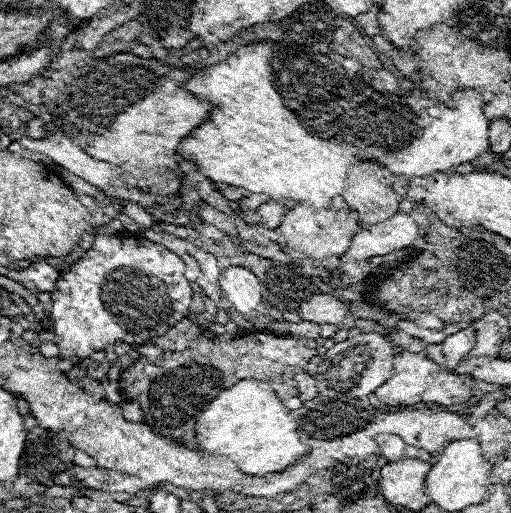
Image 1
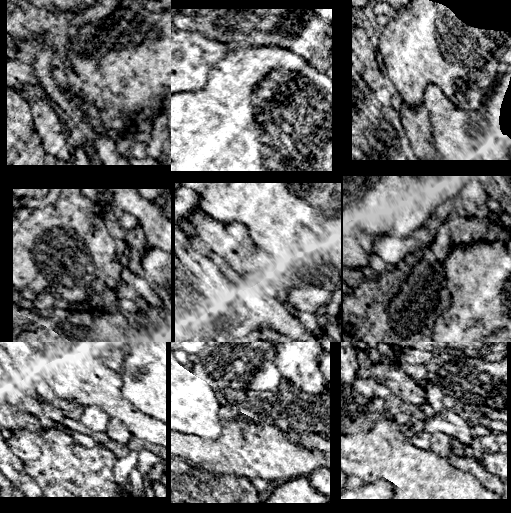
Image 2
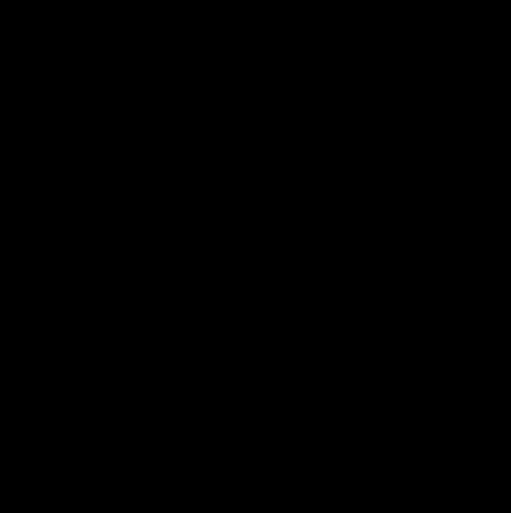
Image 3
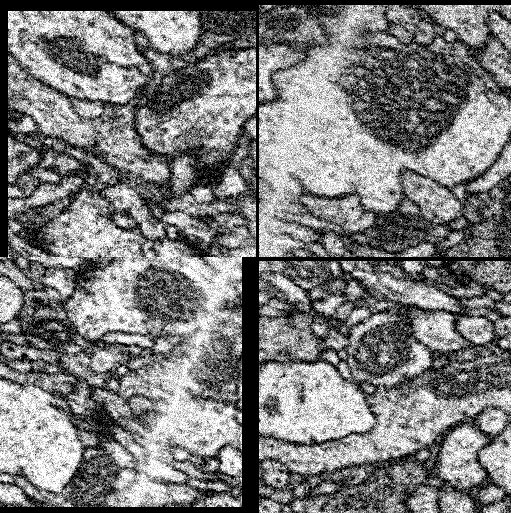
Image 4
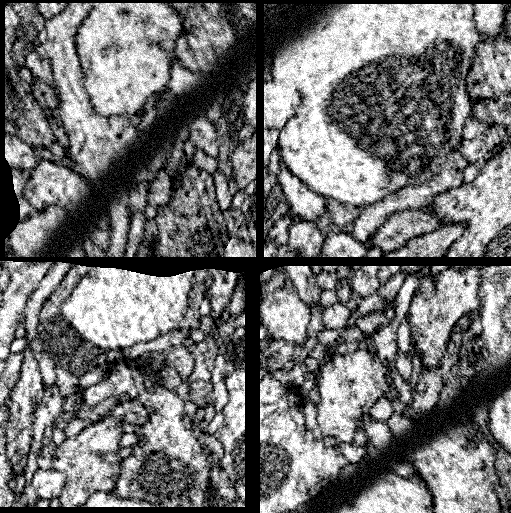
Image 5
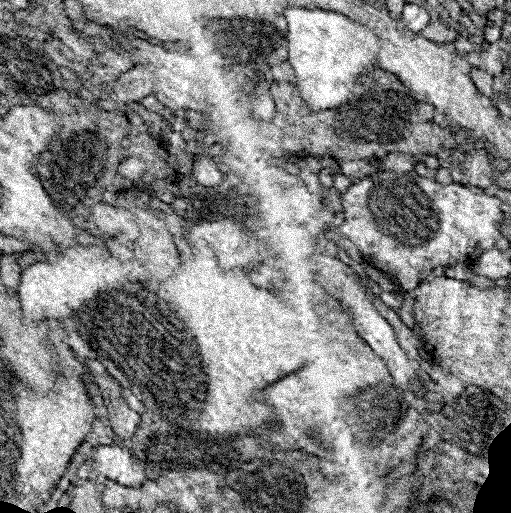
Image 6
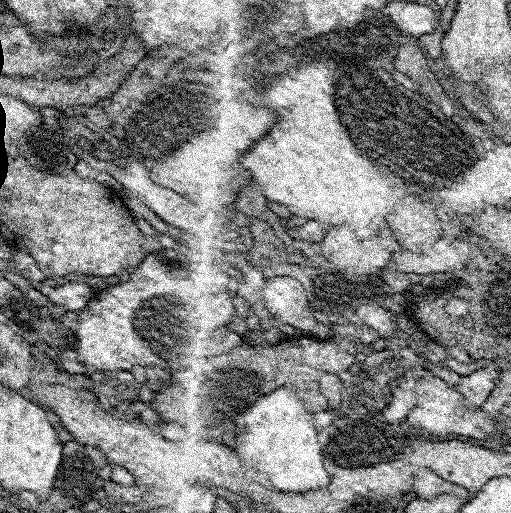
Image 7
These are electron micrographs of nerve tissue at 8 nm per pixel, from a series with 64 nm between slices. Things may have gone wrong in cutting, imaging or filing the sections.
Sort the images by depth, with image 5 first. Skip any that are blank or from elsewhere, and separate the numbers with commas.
5, 4, 2, 6, 7, 1

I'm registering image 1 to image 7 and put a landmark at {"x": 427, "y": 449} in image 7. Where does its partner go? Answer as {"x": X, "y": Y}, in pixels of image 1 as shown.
{"x": 396, "y": 418}

